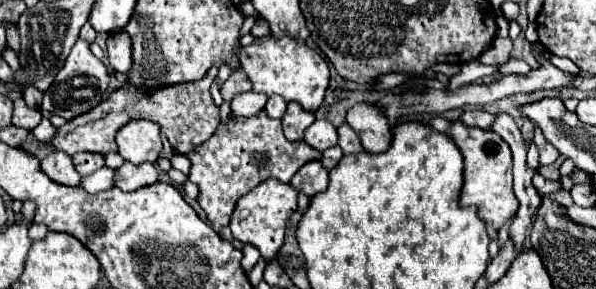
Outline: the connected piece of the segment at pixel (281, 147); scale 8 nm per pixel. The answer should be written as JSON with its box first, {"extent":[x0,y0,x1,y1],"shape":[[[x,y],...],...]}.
{"extent":[187,112,321,232],"shape":[[[259,112],[253,118],[233,116],[227,124],[221,124],[207,142],[189,152],[187,158],[191,160],[189,180],[201,190],[199,204],[205,210],[211,226],[221,232],[229,226],[237,200],[253,186],[267,178],[277,178],[289,184],[299,168],[311,160],[319,160],[321,152],[313,150],[303,140],[289,142],[283,136],[281,120],[273,120],[265,112]]]}

